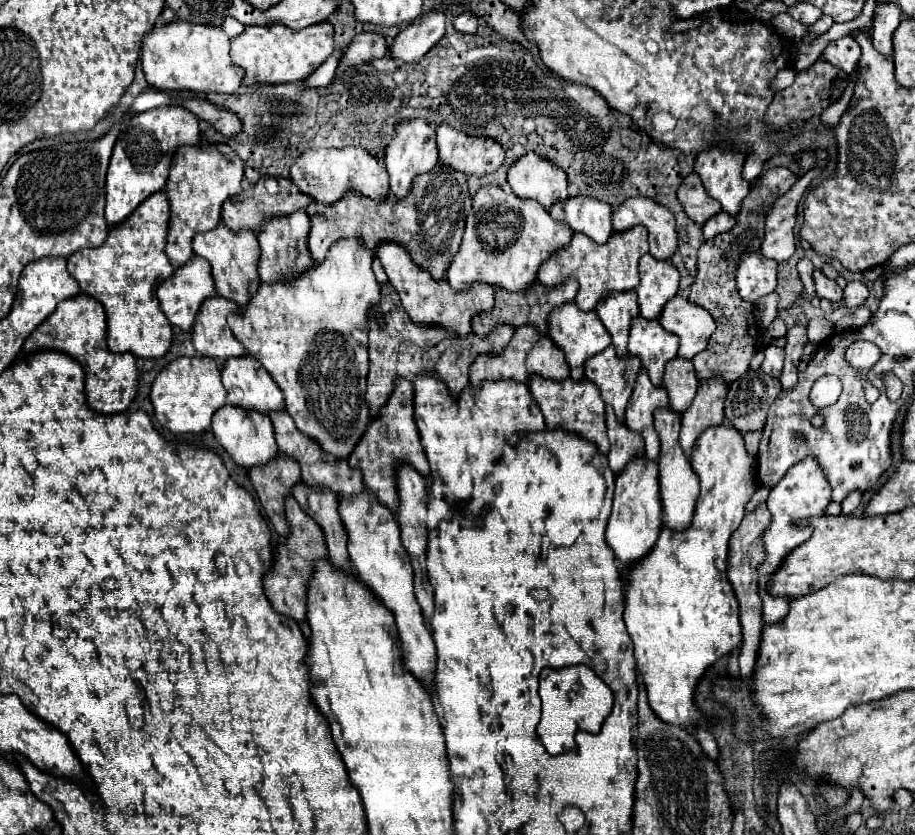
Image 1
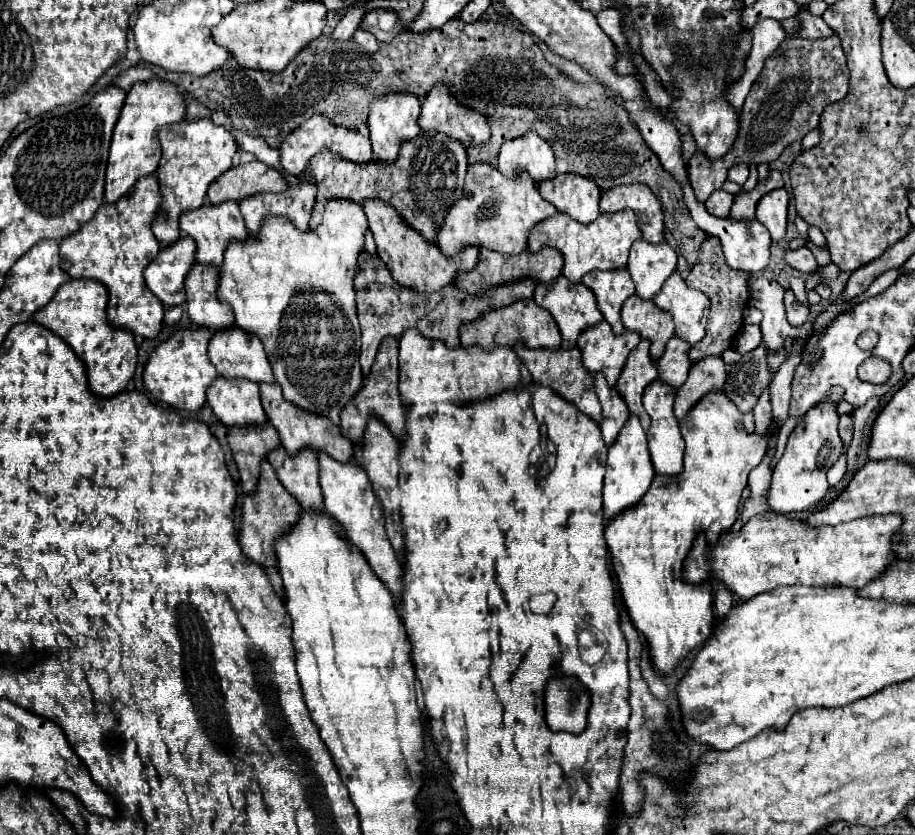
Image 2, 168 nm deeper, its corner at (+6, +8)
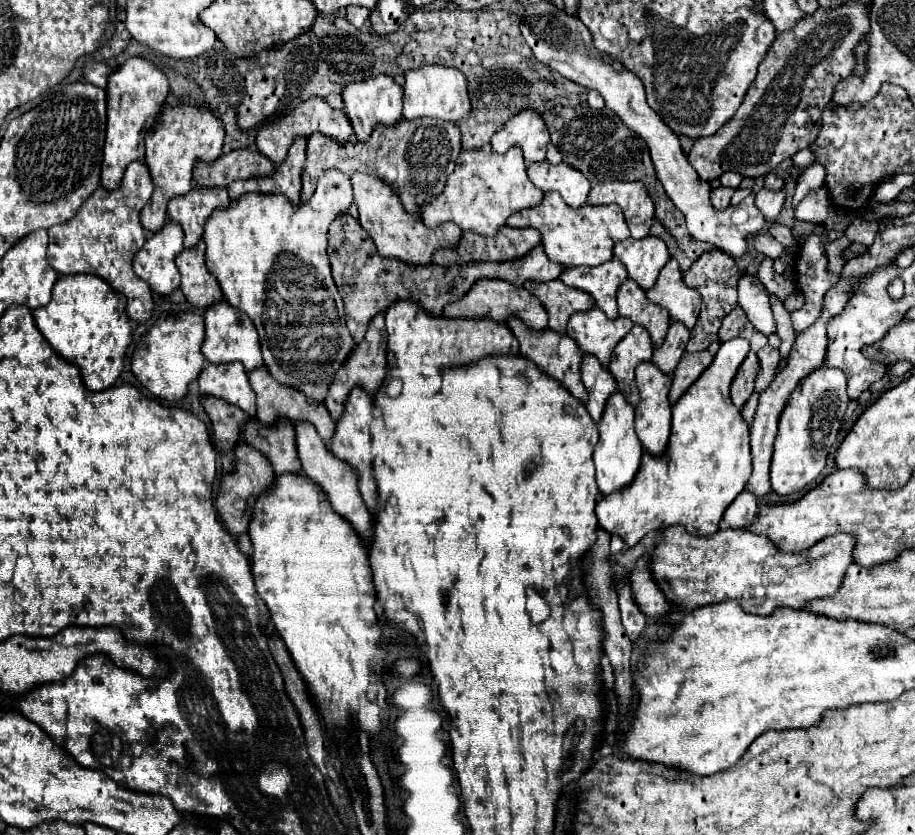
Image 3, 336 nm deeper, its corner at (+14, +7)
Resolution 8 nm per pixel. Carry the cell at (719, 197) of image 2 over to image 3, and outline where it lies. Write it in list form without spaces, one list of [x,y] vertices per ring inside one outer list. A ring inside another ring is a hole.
[[[718,187],[718,189],[712,189],[710,191],[710,201],[714,205],[714,209],[718,211],[724,211],[728,205],[730,205],[730,199],[732,199],[732,189],[728,187]]]

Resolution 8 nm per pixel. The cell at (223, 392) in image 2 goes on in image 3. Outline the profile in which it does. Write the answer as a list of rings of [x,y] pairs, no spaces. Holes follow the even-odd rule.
[[[224,363],[224,365],[206,365],[198,379],[202,397],[224,399],[250,417],[256,415],[256,395],[248,383],[248,375],[240,363]]]

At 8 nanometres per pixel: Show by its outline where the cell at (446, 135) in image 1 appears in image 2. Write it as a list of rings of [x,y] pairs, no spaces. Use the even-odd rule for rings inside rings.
[[[434,84],[430,88],[430,94],[426,94],[424,102],[422,102],[422,110],[420,110],[420,118],[418,118],[418,124],[422,130],[438,130],[438,132],[444,132],[464,144],[468,142],[474,142],[474,144],[484,144],[488,142],[490,138],[490,128],[488,128],[488,122],[484,118],[484,114],[472,110],[472,108],[466,108],[464,104],[460,104],[458,96],[450,90],[448,84]]]

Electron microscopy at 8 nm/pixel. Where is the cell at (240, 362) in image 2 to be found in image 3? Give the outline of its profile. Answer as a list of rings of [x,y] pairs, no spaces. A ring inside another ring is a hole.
[[[222,301],[222,303],[216,303],[216,307],[208,307],[208,311],[204,313],[204,323],[206,323],[206,337],[202,343],[202,355],[210,363],[240,361],[246,371],[254,371],[254,369],[264,367],[256,327],[248,319],[248,315],[236,311],[234,307],[228,307],[228,303]]]

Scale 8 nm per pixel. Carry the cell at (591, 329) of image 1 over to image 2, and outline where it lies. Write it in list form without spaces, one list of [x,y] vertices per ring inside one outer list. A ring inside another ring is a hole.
[[[564,276],[554,278],[554,280],[548,282],[548,284],[542,284],[542,282],[540,282],[540,284],[536,286],[536,290],[534,290],[534,300],[536,300],[538,306],[546,308],[546,310],[554,316],[554,320],[556,320],[556,324],[558,324],[558,328],[560,328],[560,334],[562,334],[562,346],[564,346],[566,350],[572,348],[572,346],[576,346],[576,338],[582,334],[584,328],[594,326],[594,324],[598,324],[598,322],[604,318],[604,316],[600,314],[598,306],[596,306],[596,298],[594,298],[594,294],[592,294],[592,290],[586,288],[582,282],[572,284],[572,282],[568,282]]]

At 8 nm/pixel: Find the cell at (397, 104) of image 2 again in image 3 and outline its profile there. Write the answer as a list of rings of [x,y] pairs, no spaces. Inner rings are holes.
[[[376,75],[366,81],[350,83],[350,87],[344,87],[344,91],[342,91],[342,99],[344,99],[344,111],[360,141],[368,141],[368,137],[372,135],[376,125],[392,127],[402,119],[404,89],[388,75]]]

